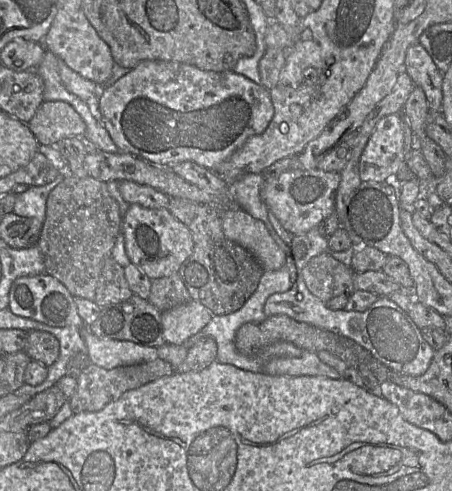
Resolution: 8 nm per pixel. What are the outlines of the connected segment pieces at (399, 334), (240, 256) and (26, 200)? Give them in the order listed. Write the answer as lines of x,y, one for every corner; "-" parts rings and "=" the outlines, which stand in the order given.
297,269
297,278
286,292
271,295
265,302
264,314
267,317
286,315
298,322
331,331
348,338
367,350
373,358
390,370
420,376
430,366
435,350
423,339
421,330
408,313
387,296
379,297
364,312
331,310
326,303
314,296
307,288
302,269
=
170,198
168,209
190,230
193,238
193,251
177,272
191,300
200,302
213,316
228,315
239,310
256,290
264,269
251,252
225,237
222,230
222,214
226,209
182,198
=
65,172
42,186
29,186
24,192
16,195
13,213
20,217
35,218
44,223
46,217
46,201
49,193
65,178

